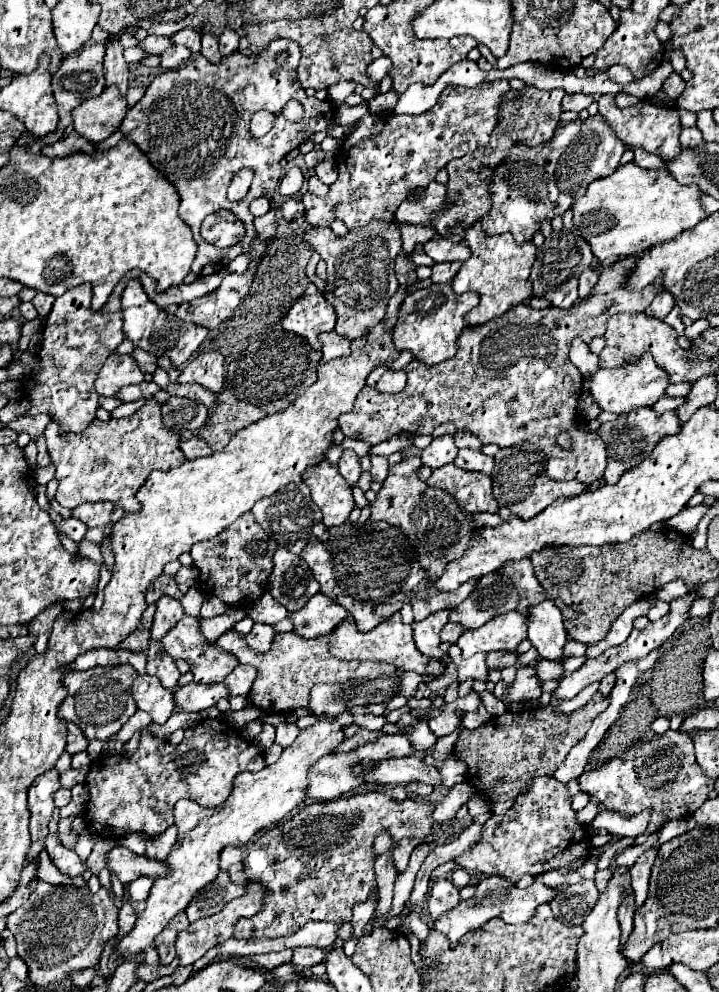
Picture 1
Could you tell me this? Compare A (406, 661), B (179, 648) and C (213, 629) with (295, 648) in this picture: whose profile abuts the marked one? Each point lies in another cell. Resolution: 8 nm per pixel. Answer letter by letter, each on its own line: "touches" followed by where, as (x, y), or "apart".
A: touches (334, 655)
B: touches (227, 651)
C: touches (222, 635)

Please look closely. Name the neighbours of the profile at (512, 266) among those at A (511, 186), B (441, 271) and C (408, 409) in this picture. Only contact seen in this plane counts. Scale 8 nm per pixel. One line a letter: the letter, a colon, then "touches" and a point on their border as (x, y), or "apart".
A: touches (502, 234)
B: touches (456, 272)
C: touches (497, 316)

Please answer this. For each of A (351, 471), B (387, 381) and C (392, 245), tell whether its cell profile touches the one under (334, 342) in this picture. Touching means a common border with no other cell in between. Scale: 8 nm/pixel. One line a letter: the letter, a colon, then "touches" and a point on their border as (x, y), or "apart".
A: apart
B: apart
C: touches (342, 335)

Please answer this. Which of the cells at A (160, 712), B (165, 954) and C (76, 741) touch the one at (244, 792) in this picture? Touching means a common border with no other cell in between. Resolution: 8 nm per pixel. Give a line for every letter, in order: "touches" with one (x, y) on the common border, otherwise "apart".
A: apart
B: touches (165, 925)
C: apart

